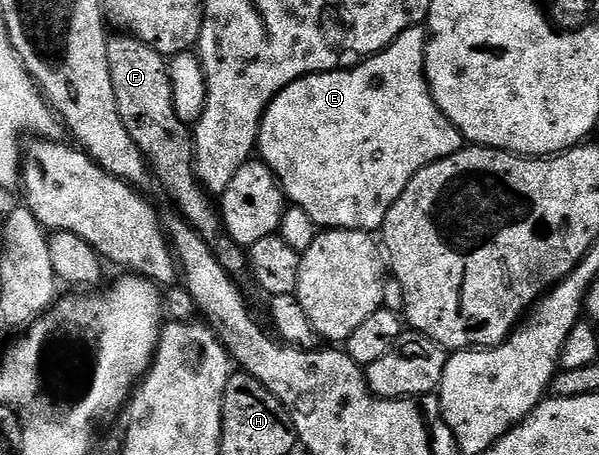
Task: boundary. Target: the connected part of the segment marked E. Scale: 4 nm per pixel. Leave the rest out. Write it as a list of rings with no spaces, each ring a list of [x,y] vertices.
[[[425,25],[408,28],[387,50],[381,50],[365,62],[330,70],[327,74],[310,74],[288,84],[288,88],[281,90],[266,110],[258,133],[257,153],[278,177],[287,199],[304,208],[318,227],[381,231],[388,208],[400,200],[412,176],[416,176],[420,168],[463,149],[462,133],[448,116],[444,116],[426,79],[427,37]]]

